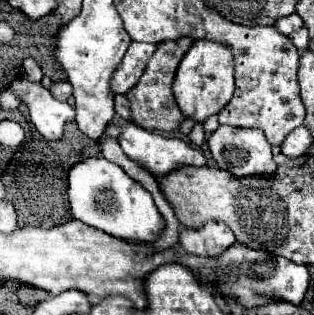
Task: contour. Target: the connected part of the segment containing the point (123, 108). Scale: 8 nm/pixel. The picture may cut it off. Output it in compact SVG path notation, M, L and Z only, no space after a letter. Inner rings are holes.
M116 95L114 97L114 109L125 120L130 118L130 103L124 95Z

